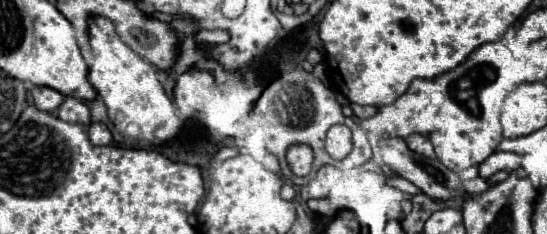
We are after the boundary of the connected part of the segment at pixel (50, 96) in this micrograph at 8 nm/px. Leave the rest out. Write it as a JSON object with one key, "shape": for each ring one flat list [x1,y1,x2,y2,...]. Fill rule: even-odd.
{"shape":[[34,86,32,98,34,98,34,104,44,112,54,112,64,100,60,92,56,92,54,88,46,88,46,86]]}

